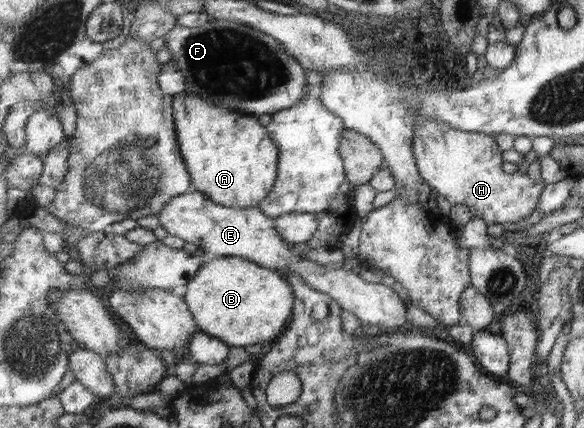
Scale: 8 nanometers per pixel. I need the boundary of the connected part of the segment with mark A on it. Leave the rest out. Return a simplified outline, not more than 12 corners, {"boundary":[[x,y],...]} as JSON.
{"boundary":[[174,95],[181,153],[217,204],[260,205],[280,148],[257,116]]}

